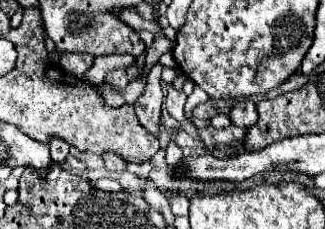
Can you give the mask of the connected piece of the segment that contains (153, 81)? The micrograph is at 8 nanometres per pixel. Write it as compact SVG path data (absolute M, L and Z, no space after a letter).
M155 64L147 76L147 88L143 96L135 102L135 112L139 122L151 132L157 134L159 118L161 118L161 104L163 104L163 90L161 90L161 64Z

